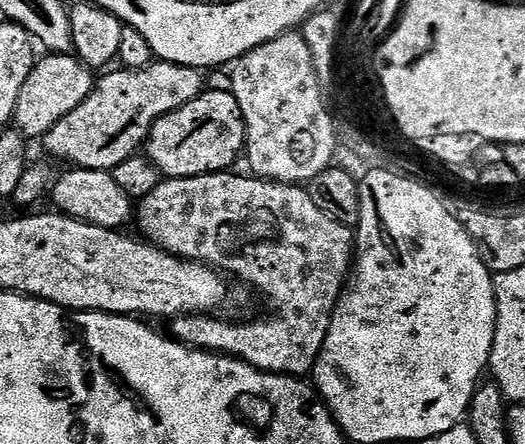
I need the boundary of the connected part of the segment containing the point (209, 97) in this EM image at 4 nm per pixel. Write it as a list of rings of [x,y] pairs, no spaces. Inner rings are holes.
[[[206,90],[187,106],[159,118],[149,131],[147,155],[162,177],[178,180],[208,172],[228,172],[245,152],[245,123],[232,92]]]

